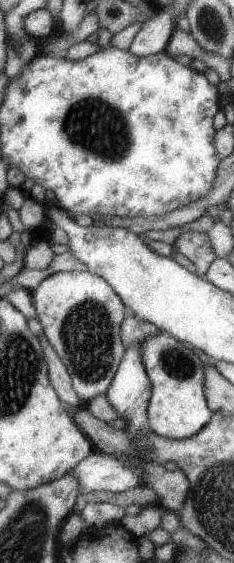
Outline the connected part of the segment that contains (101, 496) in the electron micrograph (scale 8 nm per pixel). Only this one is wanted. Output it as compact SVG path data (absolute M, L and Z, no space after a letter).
M139 486L117 493L111 491L91 491L91 493L83 493L81 494L81 501L77 501L77 509L74 509L74 513L80 513L87 503L96 502L106 502L122 508L133 504L139 505L139 507L160 505L158 495L153 489L147 486Z

